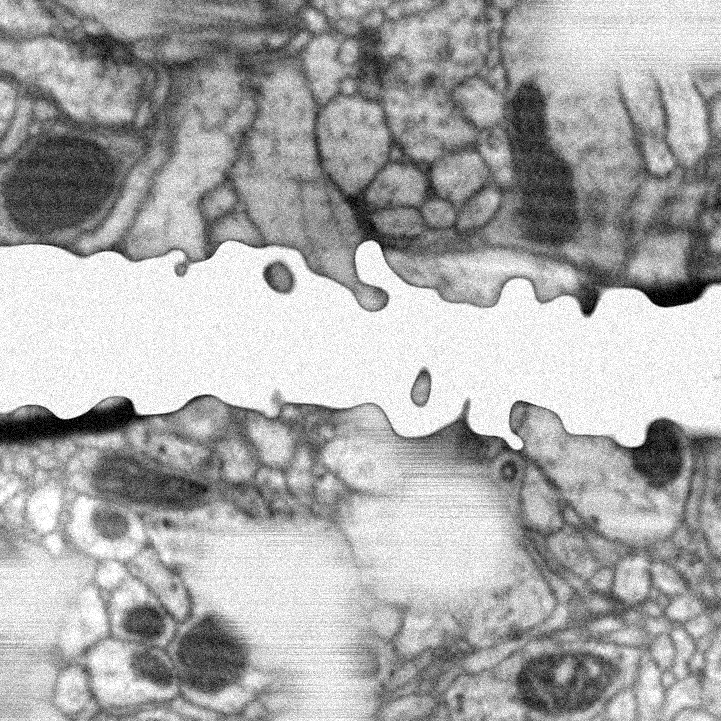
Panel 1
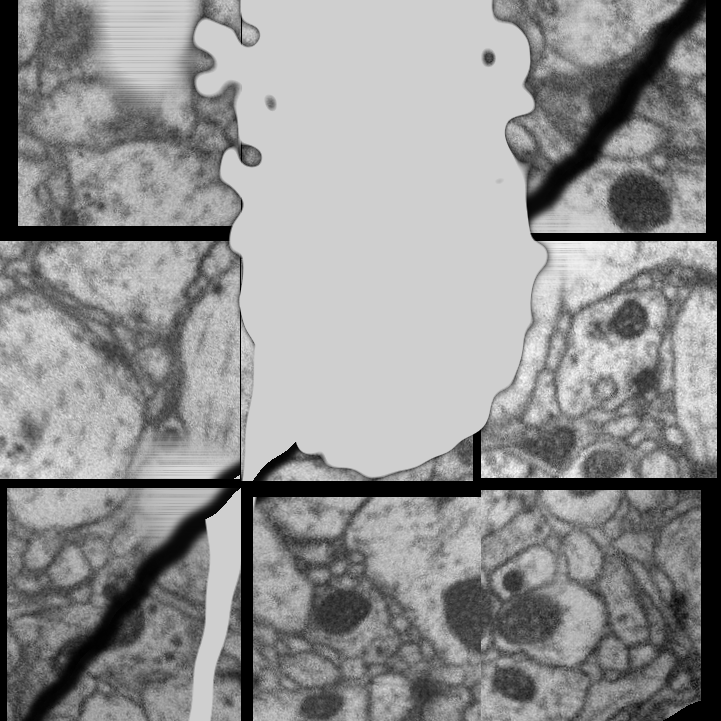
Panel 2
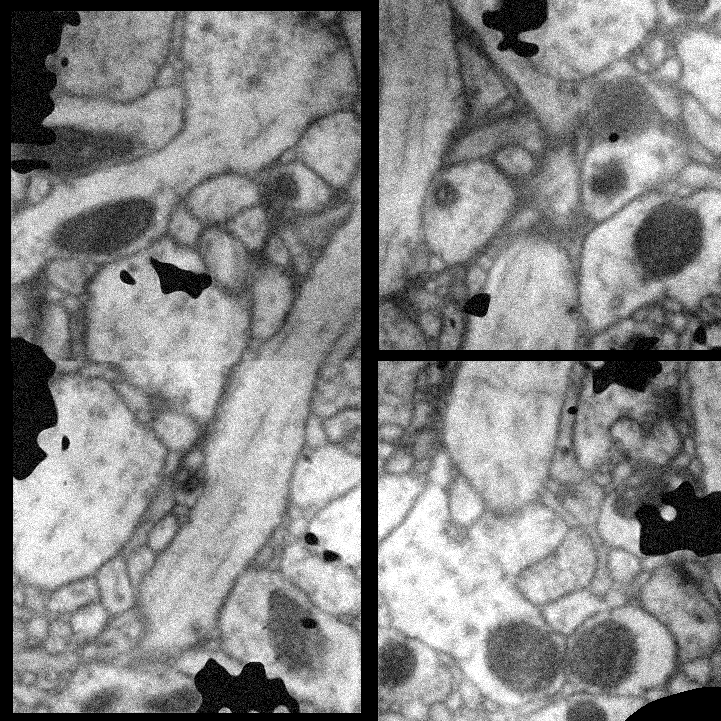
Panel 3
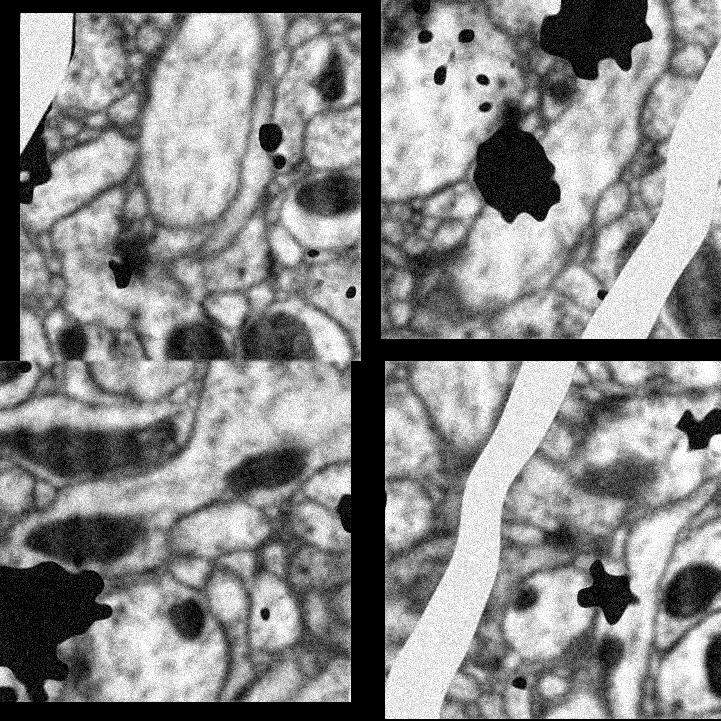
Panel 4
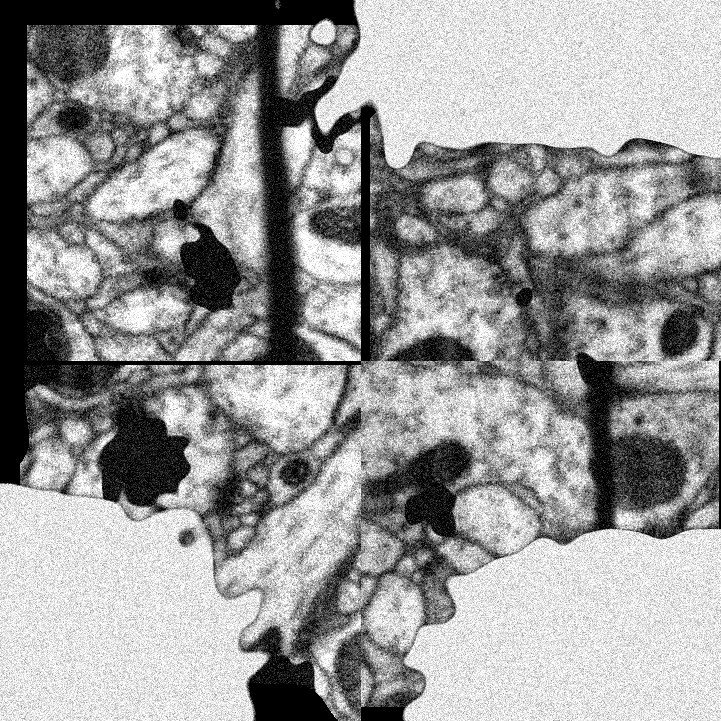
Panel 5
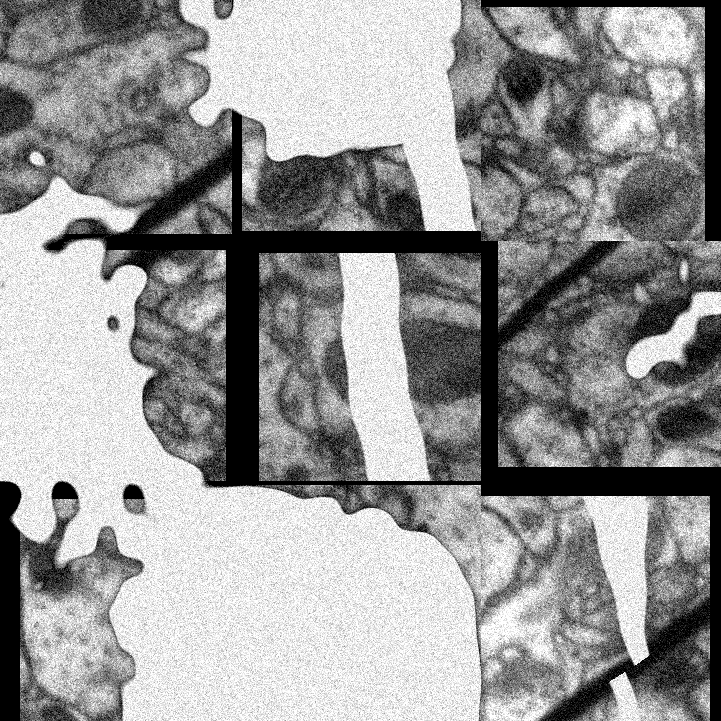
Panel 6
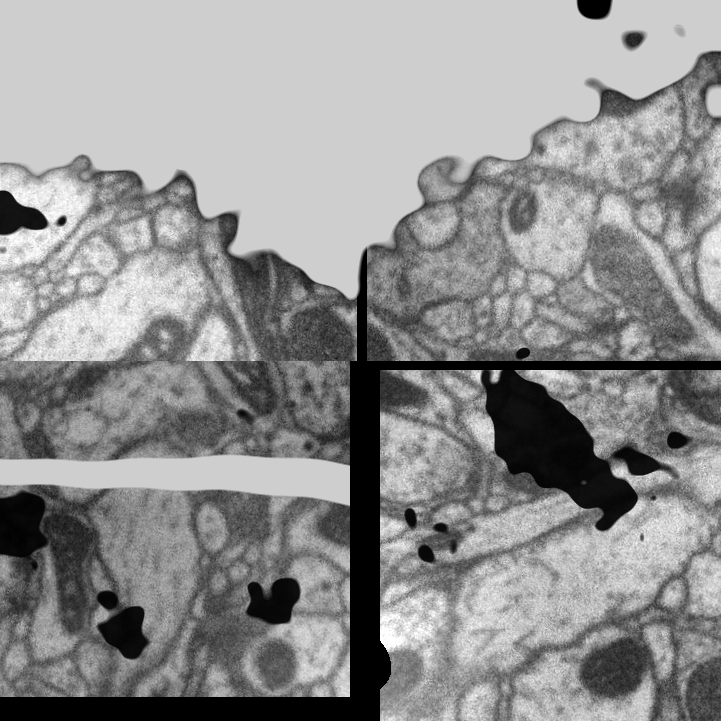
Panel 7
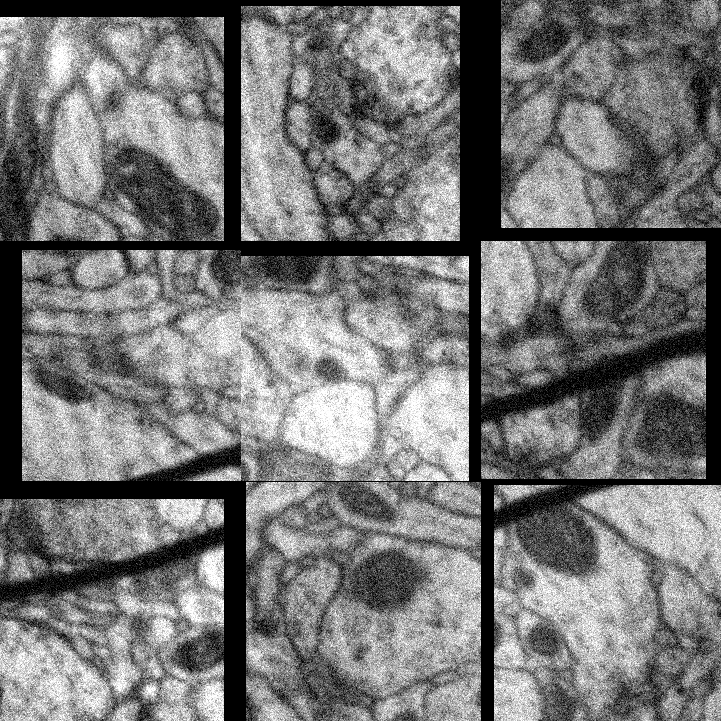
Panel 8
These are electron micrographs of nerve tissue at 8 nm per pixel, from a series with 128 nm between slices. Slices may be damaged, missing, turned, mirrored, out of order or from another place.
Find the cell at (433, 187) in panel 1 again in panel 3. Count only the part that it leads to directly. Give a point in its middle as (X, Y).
(214, 202)

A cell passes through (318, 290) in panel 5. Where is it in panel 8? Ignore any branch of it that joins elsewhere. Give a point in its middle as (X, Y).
(588, 72)

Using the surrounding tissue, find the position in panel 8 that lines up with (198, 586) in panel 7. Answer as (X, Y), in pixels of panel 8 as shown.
(709, 86)

